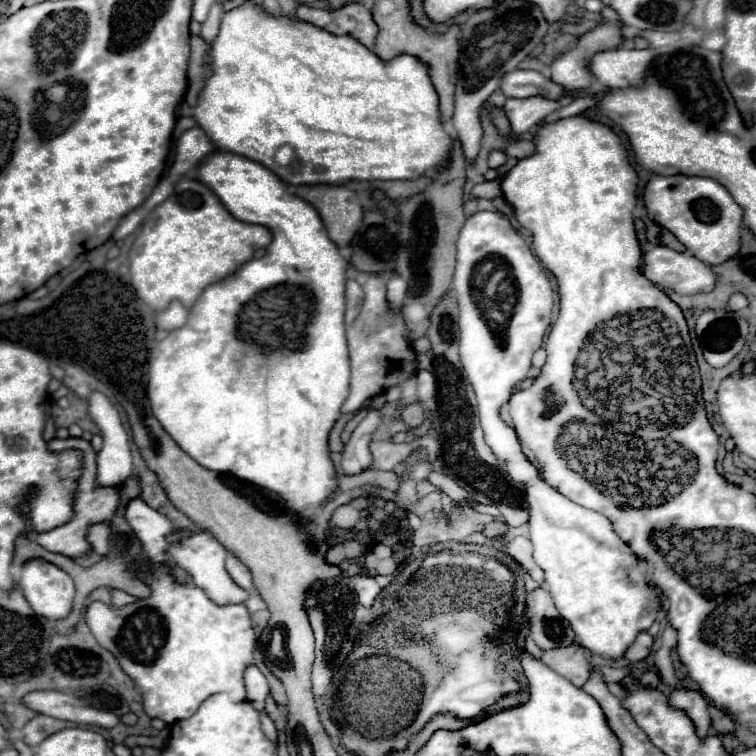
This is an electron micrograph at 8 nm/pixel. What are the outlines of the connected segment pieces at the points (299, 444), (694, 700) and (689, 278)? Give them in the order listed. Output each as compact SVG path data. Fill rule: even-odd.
M215 151L211 155L213 157L209 157L207 161L203 161L199 165L199 181L203 181L205 185L209 185L215 191L215 195L223 201L223 205L229 209L229 213L233 217L237 217L239 221L245 221L245 223L259 223L259 225L271 229L273 241L269 243L265 257L251 259L251 261L243 263L233 275L209 285L203 291L203 295L199 297L199 301L191 307L187 325L171 331L163 341L159 341L153 347L151 357L149 357L149 383L147 383L149 403L153 409L153 415L163 425L163 429L199 465L203 465L211 471L219 471L219 473L233 473L239 479L245 479L259 487L275 491L287 501L287 505L293 511L303 513L307 519L313 519L313 509L323 505L325 499L329 497L329 493L333 493L337 487L335 467L333 467L333 461L329 459L327 437L329 437L333 423L339 419L341 405L349 393L351 369L349 369L349 353L347 353L347 337L345 337L345 321L343 321L347 261L339 253L337 245L329 239L325 225L323 225L319 213L315 211L315 207L311 203L303 201L301 197L291 195L287 191L287 183L283 183L275 173L271 173L267 167L259 165L257 161L251 161L247 157L241 157L241 155L235 155L229 151Z
M675 689L669 697L669 703L673 709L679 709L679 711L687 713L687 717L691 717L697 737L705 739L709 735L711 719L707 713L707 701L701 693L687 691L687 689Z
M665 245L651 247L643 257L643 275L663 289L675 289L681 295L695 295L715 287L715 275L709 265L691 253L677 253Z

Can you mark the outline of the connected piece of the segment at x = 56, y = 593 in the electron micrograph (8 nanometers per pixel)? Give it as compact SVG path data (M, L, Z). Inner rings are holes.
M27 561L19 587L33 611L47 619L65 619L73 609L75 585L67 573L47 561Z

